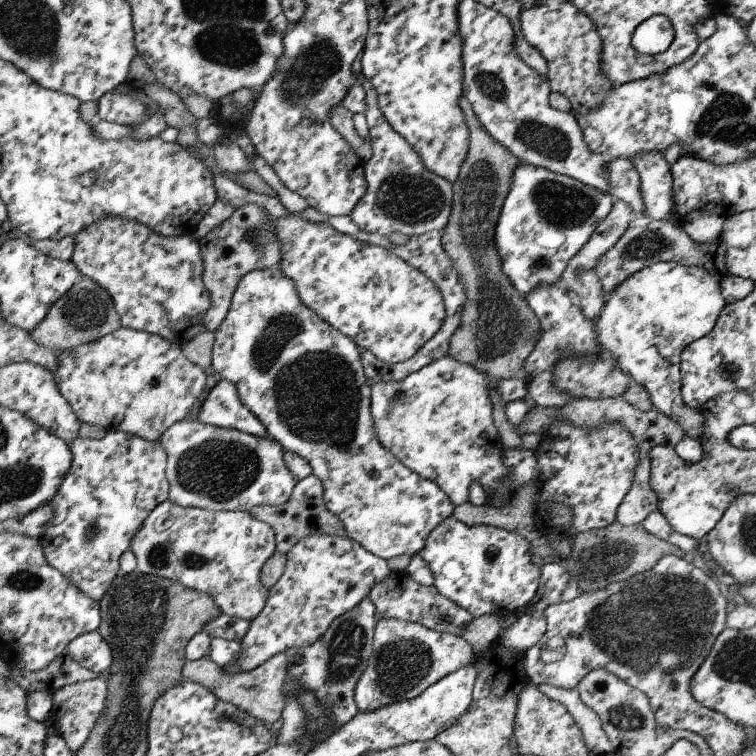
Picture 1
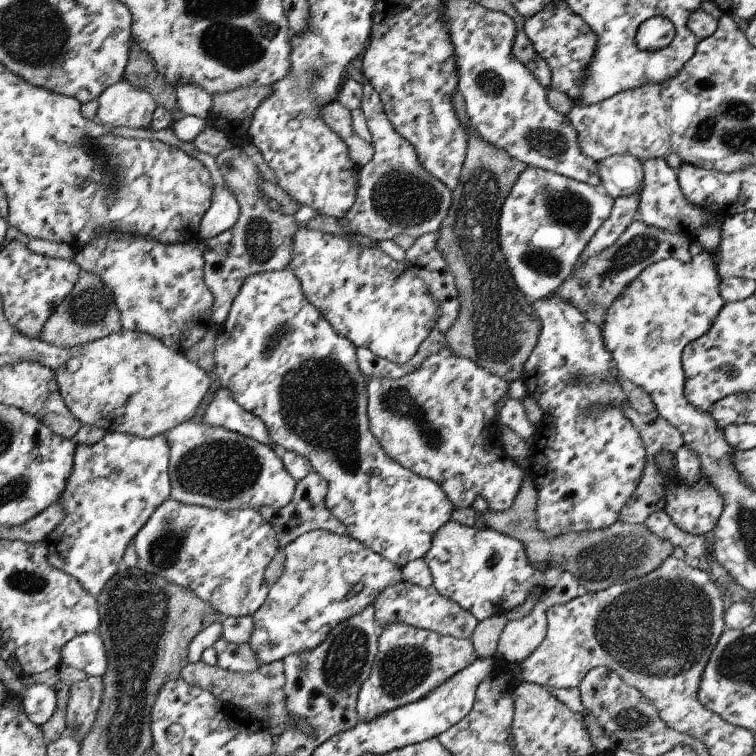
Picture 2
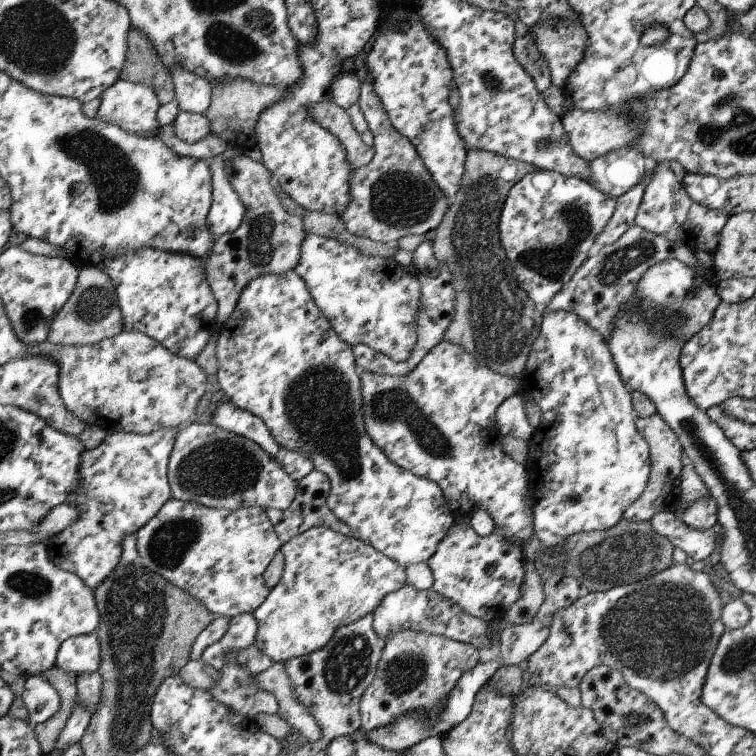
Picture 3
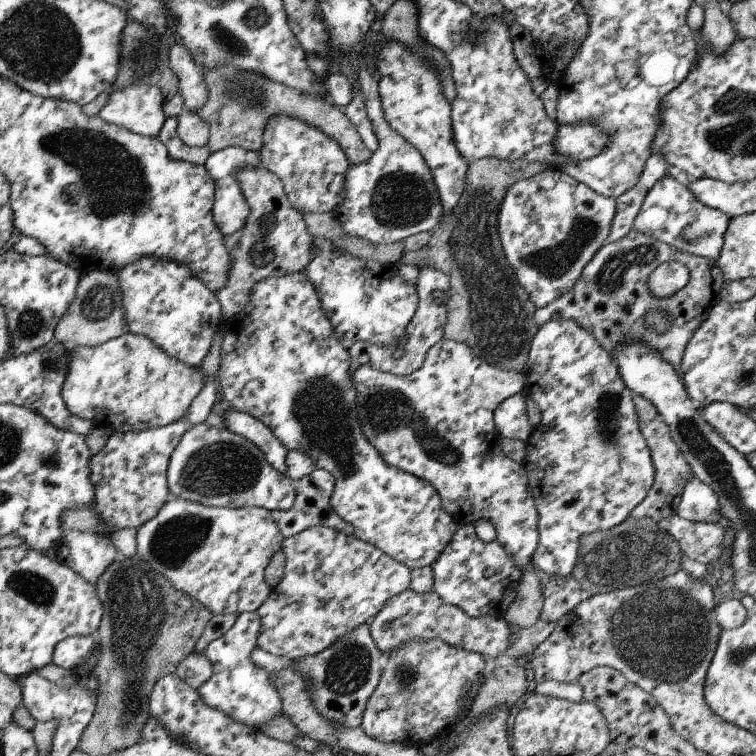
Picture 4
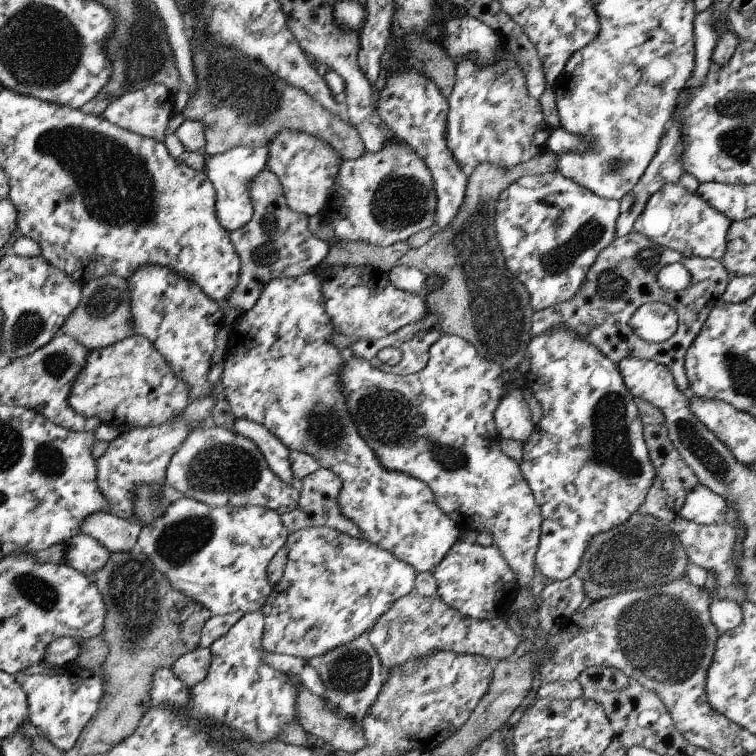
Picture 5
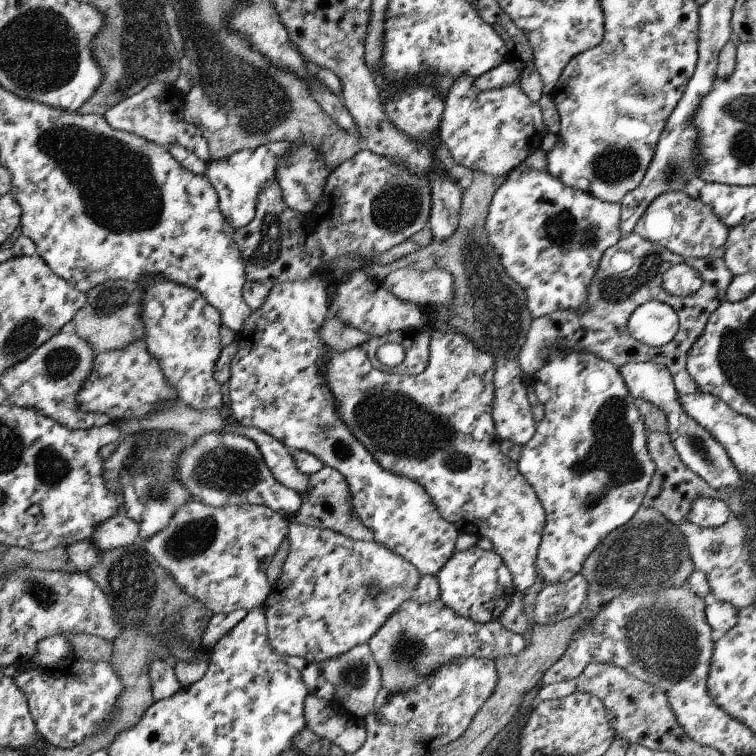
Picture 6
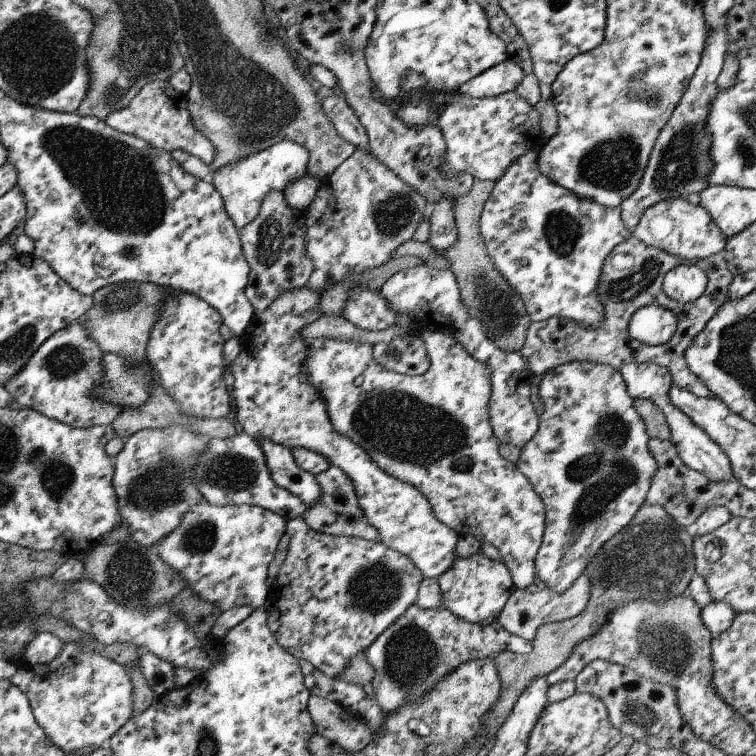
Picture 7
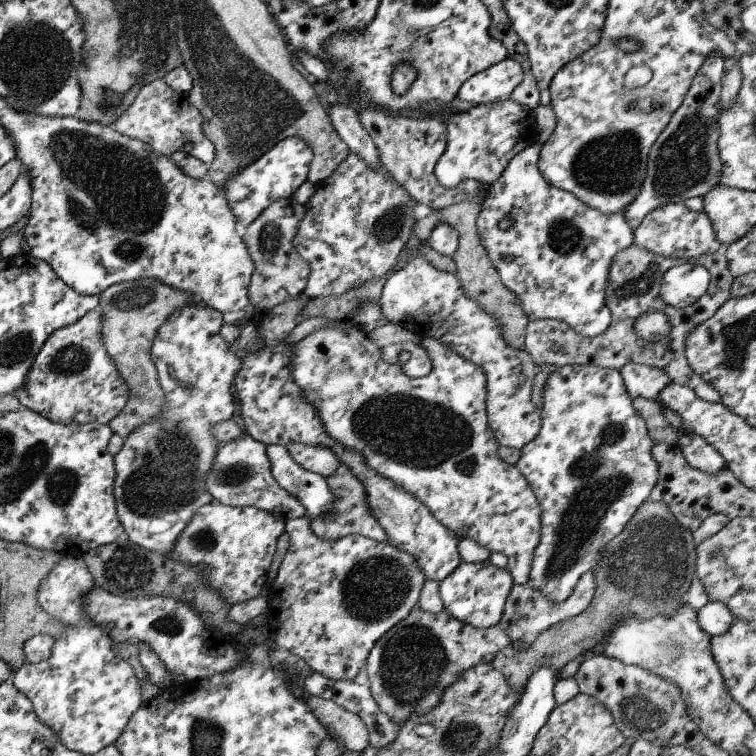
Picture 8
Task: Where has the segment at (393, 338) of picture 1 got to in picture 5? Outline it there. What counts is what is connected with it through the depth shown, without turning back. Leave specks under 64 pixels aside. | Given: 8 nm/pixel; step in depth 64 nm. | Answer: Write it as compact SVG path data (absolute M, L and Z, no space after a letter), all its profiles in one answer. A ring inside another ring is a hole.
M343 264L326 265L325 268L318 266L314 272L322 280L322 296L324 296L324 308L333 322L333 329L338 334L350 336L354 343L359 340L380 340L412 322L418 322L426 314L425 299L418 294L404 292L396 288L389 280L389 274L380 271L371 265L344 266Z

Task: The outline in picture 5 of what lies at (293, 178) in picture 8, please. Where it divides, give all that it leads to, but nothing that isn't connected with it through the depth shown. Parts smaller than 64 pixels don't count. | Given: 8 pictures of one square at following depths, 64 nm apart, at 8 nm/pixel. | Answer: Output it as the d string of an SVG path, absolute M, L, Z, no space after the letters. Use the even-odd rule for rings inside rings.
M243 145L226 150L224 154L207 155L204 172L216 191L216 216L220 226L228 232L242 228L253 216L250 200L250 182L268 166L270 152L266 147L244 147Z

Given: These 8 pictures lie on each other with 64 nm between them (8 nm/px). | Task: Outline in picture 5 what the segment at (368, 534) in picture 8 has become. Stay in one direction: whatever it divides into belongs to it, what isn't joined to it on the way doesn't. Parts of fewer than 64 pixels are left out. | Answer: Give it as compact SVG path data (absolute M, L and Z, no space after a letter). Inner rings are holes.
M320 467L316 472L300 480L298 488L300 489L298 506L296 506L292 512L280 514L280 520L282 520L282 524L286 526L288 534L298 532L298 530L304 530L304 528L328 527L343 532L352 538L362 539L362 532L358 530L358 526L356 526L352 520L348 520L348 518L342 514L340 506L336 504L336 502L338 502L338 496L340 496L340 490L342 490L342 482L340 482L340 478L338 478L334 472Z

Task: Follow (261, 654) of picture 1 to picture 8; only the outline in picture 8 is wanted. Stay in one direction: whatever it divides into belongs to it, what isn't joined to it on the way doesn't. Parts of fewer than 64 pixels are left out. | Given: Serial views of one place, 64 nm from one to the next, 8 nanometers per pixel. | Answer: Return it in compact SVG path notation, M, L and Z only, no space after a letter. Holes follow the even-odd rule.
M308 516L287 521L285 531L290 537L289 548L278 578L271 581L267 589L265 618L269 633L282 650L300 657L312 671L330 680L353 680L364 668L377 640L417 607L426 575L412 554L387 542L362 535L348 535L338 540L320 538L310 528Z

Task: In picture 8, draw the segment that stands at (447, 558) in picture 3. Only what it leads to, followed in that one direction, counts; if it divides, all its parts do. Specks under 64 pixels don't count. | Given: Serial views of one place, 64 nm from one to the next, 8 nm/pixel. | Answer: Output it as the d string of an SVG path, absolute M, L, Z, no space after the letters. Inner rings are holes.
M460 562L458 568L439 582L439 593L446 609L454 618L474 628L490 628L498 625L506 599L514 586L513 578L507 568L502 569L487 562Z

